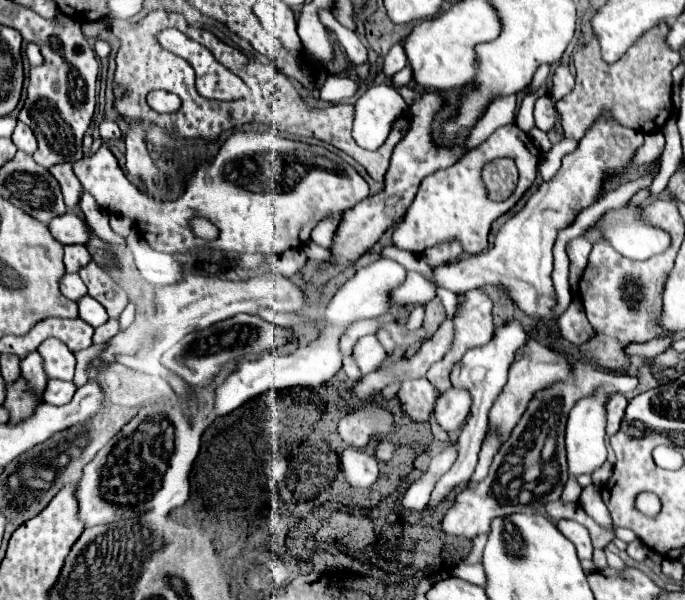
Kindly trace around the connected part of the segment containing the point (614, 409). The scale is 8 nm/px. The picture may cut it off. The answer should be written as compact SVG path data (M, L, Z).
M614 394L608 402L608 424L606 424L606 436L612 436L620 428L620 420L624 416L624 410L628 406L628 400L624 394Z

